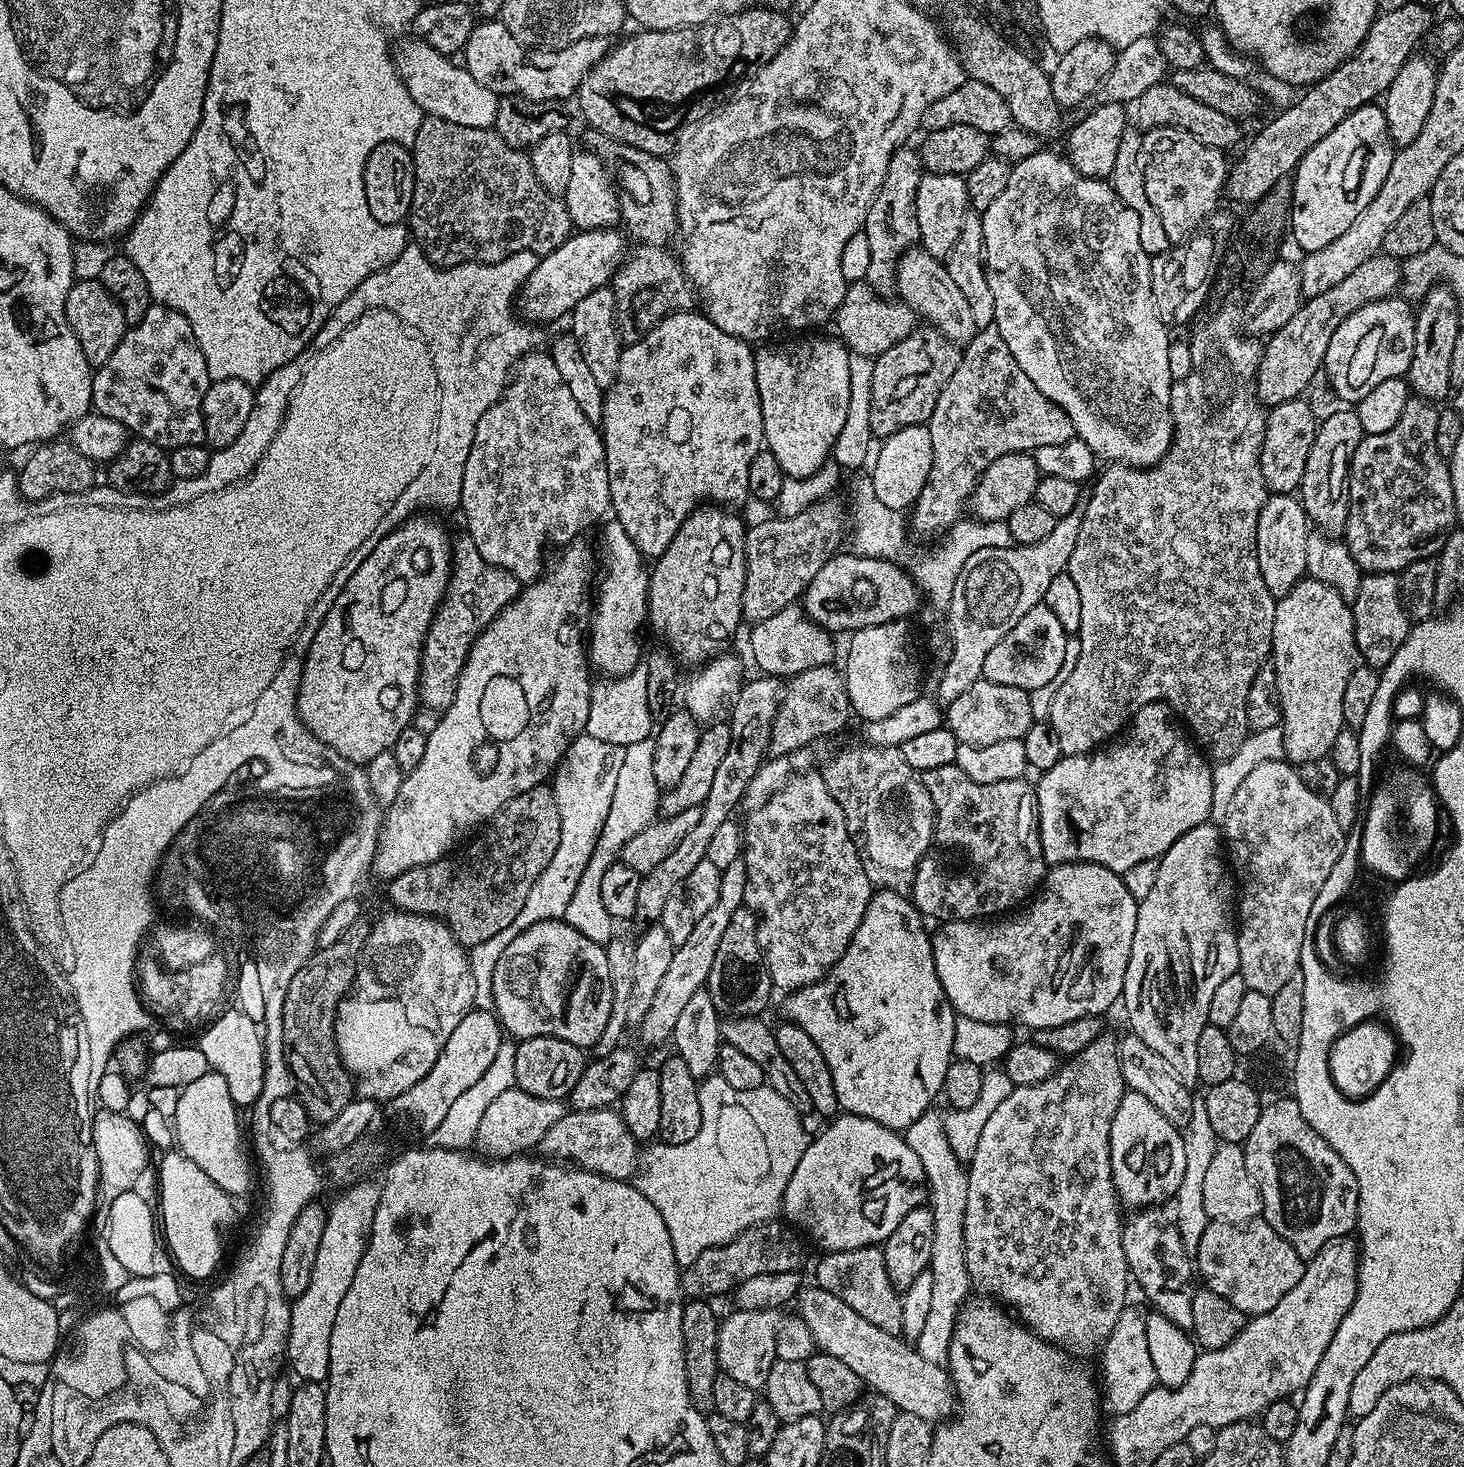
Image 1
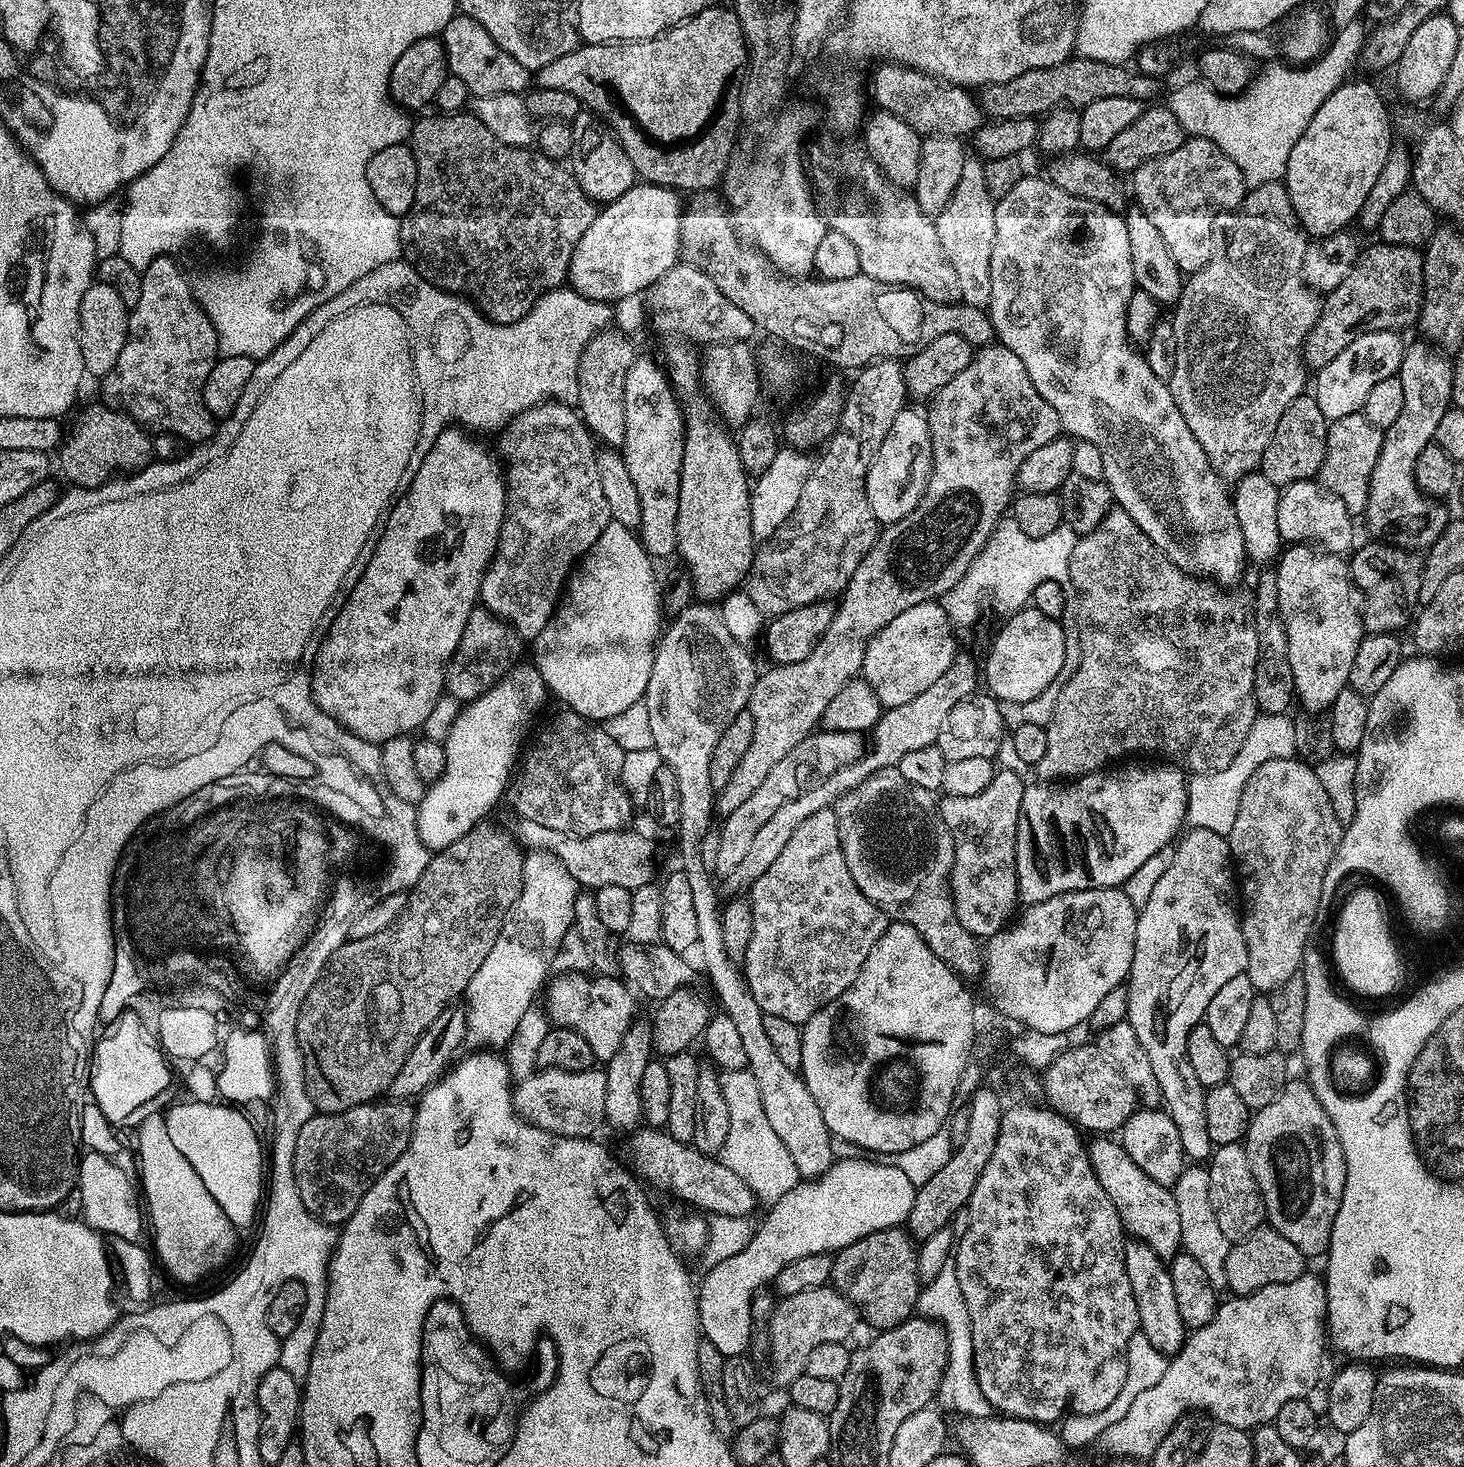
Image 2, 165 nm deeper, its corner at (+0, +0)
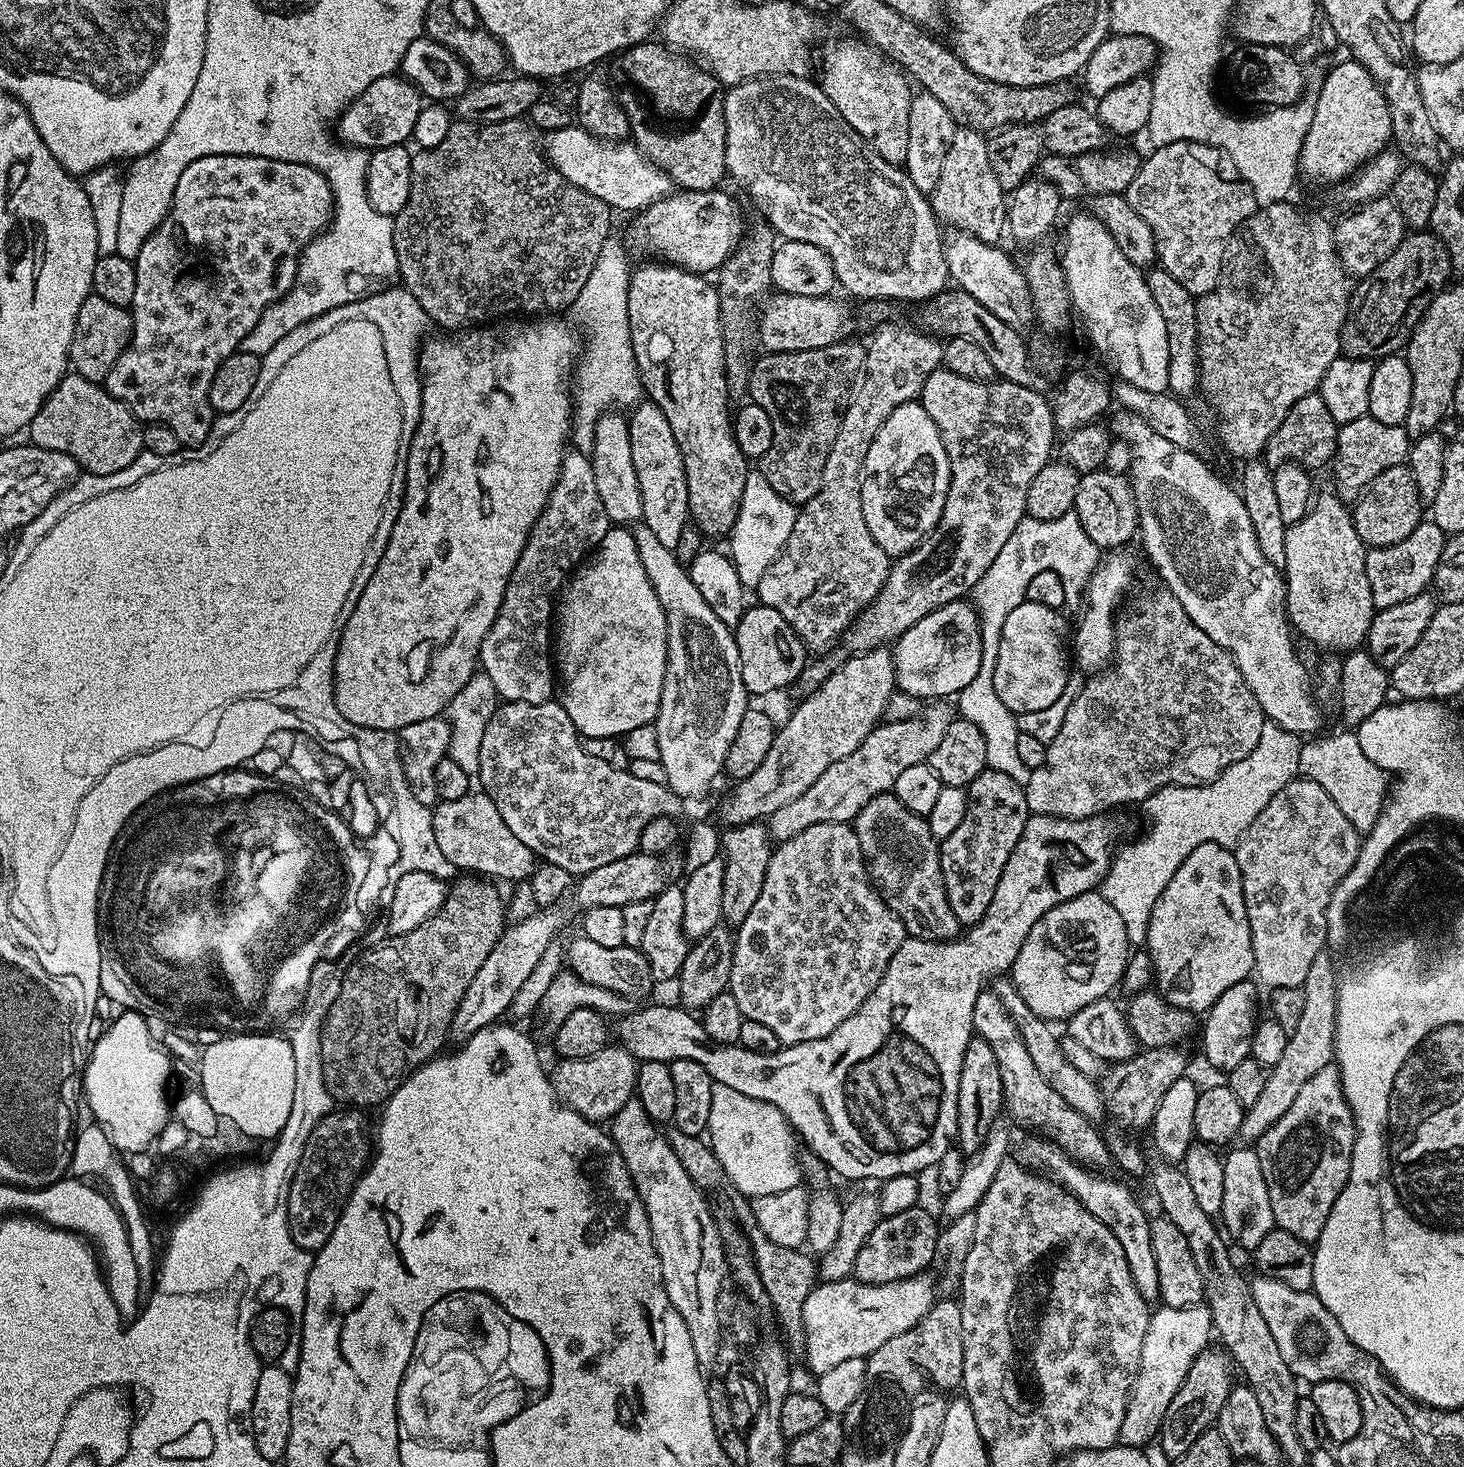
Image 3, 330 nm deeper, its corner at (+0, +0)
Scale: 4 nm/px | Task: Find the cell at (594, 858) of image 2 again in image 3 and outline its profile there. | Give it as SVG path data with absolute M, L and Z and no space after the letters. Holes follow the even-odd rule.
M473 790L467 792L462 798L454 798L453 800L440 800L439 803L432 808L432 829L434 830L434 840L438 842L439 849L449 859L456 870L459 870L464 874L475 874L481 878L491 878L493 881L501 882L500 880L520 880L516 882L524 882L524 880L533 875L538 868L538 857L536 853L530 851L526 846L522 846L522 841L516 837L510 830L510 826L506 826L506 822L502 822L502 814L498 814L498 806L494 806L494 802L491 798L484 795L483 791Z

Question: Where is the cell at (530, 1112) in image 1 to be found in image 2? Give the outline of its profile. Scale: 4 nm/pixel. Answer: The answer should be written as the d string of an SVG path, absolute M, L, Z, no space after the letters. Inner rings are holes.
M593 1066L581 1072L567 1072L557 1068L540 1068L531 1072L526 1079L519 1081L515 1085L512 1096L512 1104L515 1105L517 1113L522 1120L527 1120L529 1124L538 1126L547 1132L553 1132L559 1136L582 1136L592 1138L597 1135L600 1124L605 1123L606 1114L606 1078L607 1071Z

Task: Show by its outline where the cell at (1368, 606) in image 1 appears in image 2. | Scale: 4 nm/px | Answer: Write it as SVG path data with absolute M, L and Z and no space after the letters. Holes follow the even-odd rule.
M1361 543L1350 556L1352 577L1364 596L1364 630L1365 633L1399 633L1400 628L1407 629L1417 615L1424 564L1415 551L1396 544L1372 543L1376 544Z

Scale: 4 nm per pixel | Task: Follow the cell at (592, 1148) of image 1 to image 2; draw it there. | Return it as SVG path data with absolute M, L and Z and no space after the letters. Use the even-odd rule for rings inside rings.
M651 1126L641 1127L632 1138L632 1160L637 1168L635 1171L645 1181L648 1179L650 1183L689 1200L693 1209L704 1214L748 1218L758 1207L754 1190L750 1190L750 1186L746 1186L746 1182L742 1182L742 1178L738 1178L738 1174L734 1174L734 1170L730 1170L723 1159L706 1156L691 1144L678 1142L667 1131Z

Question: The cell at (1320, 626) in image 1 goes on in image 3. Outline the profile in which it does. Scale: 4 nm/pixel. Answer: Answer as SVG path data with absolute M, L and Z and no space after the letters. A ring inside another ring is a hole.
M1335 494L1315 497L1314 503L1298 522L1286 530L1286 562L1282 569L1286 585L1286 611L1291 627L1303 639L1321 650L1347 654L1367 641L1374 615L1370 578L1366 578L1366 546L1358 538L1349 505Z

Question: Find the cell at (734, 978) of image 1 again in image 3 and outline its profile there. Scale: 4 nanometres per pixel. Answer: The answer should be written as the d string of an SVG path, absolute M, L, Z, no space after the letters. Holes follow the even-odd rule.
M763 823L738 824L727 829L722 836L722 863L724 865L724 881L722 882L722 920L725 925L739 926L746 922L746 914L750 914L750 906L758 902L758 894L762 894L762 882L766 882L766 866L770 866L770 858L774 851L774 841Z

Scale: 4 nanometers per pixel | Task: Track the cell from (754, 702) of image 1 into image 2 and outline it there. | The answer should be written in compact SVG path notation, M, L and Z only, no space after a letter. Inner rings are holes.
M999 342L981 347L973 355L970 366L950 378L950 382L946 382L946 386L942 386L942 390L931 397L929 404L932 405L926 408L926 415L932 443L932 473L924 497L913 512L906 514L906 518L887 525L877 535L874 546L866 558L862 558L858 570L854 570L839 597L840 606L837 605L830 626L820 635L811 654L802 658L802 662L778 664L769 667L769 672L761 671L757 675L746 709L754 718L754 739L730 782L726 782L726 786L715 793L715 811L721 817L734 814L734 810L738 810L738 806L742 806L742 802L746 802L746 798L750 798L750 794L762 786L770 770L798 742L817 731L830 702L851 680L863 673L869 642L883 628L890 626L893 618L898 618L902 610L910 610L910 606L918 606L918 602L939 601L948 590L958 585L986 546L992 531L1011 509L1018 488L1016 476L1024 459L1034 454L1034 450L1046 446L1046 442L1055 440L1062 432L1054 406L1050 406L1050 402L1046 402L1042 394L1034 390L1034 382L1030 382L1030 374L1026 374L1022 358Z

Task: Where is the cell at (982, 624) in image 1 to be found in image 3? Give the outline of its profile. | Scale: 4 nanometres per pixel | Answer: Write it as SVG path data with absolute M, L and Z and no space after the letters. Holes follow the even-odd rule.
M932 702L918 715L906 722L881 722L877 724L873 732L866 734L866 742L862 742L862 746L858 746L858 750L854 750L854 754L846 754L846 758L838 758L838 762L834 762L815 780L814 786L810 786L810 790L798 794L798 798L794 798L794 802L786 802L786 806L774 810L774 814L768 817L766 821L769 836L772 837L773 841L783 842L802 834L802 830L810 830L810 826L853 821L863 806L870 802L871 798L880 793L891 791L899 775L904 773L909 766L923 764L930 754L934 754L938 742L942 742L946 730L952 725L954 719L953 705L951 708L948 704L951 703Z

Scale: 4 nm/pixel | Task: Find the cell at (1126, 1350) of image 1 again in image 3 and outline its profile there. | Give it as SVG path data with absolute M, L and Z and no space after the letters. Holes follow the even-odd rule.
M1203 1303L1193 1308L1160 1306L1157 1309L1148 1318L1146 1338L1142 1342L1142 1358L1122 1418L1119 1443L1129 1448L1143 1449L1147 1440L1153 1441L1157 1437L1166 1410L1174 1394L1178 1394L1178 1386L1182 1386L1187 1371L1194 1364L1194 1358L1198 1358L1198 1354L1209 1347L1211 1340L1208 1339L1214 1336L1212 1315Z

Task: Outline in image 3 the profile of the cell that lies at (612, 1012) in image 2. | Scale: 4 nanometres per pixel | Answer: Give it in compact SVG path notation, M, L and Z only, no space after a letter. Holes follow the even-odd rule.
M652 1004L649 1008L637 1007L635 1012L623 1017L620 1024L619 1043L637 1061L645 1060L689 1060L704 1064L704 1052L726 1052L724 1044L714 1046L710 1034L706 1034L703 1023L696 1020L691 1011L683 1006L672 1004Z

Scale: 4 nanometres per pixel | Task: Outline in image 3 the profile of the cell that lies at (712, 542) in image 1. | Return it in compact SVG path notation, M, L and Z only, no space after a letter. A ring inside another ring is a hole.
M644 262L639 269L633 271L630 278L630 290L628 291L628 313L630 314L630 338L634 346L634 358L636 359L636 369L640 372L640 382L645 393L650 392L651 403L659 406L662 414L666 414L666 422L670 422L670 430L676 434L676 451L684 461L684 481L688 487L688 514L691 523L695 524L705 537L712 536L727 537L731 533L734 522L738 518L738 510L742 502L742 494L746 486L746 478L750 471L749 461L744 459L742 450L738 450L738 442L732 437L732 416L728 403L728 379L724 369L724 331L720 325L720 293L717 285L712 284L711 279L705 278L698 272L687 272L684 268L679 268L676 264L665 264L663 262Z

